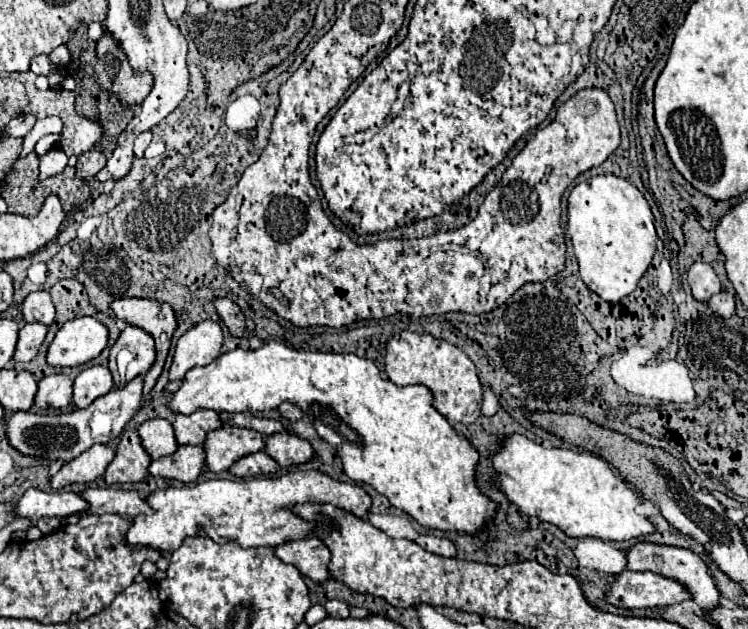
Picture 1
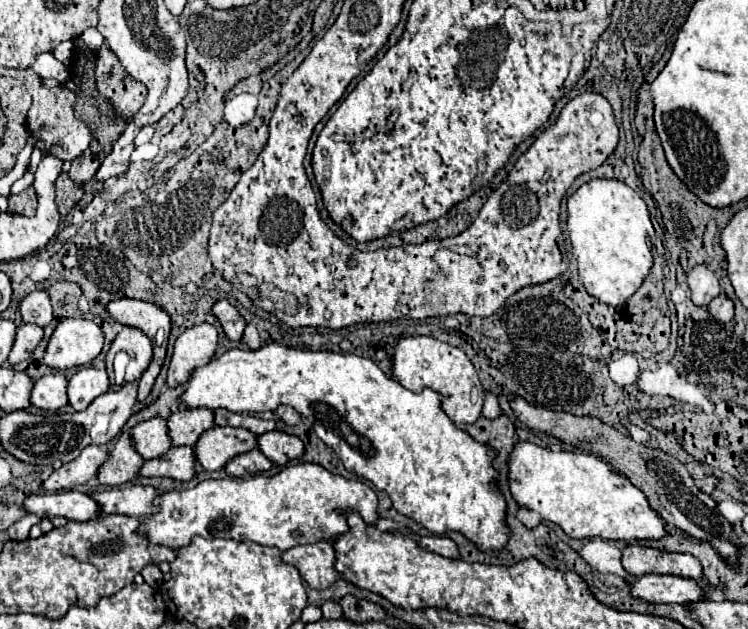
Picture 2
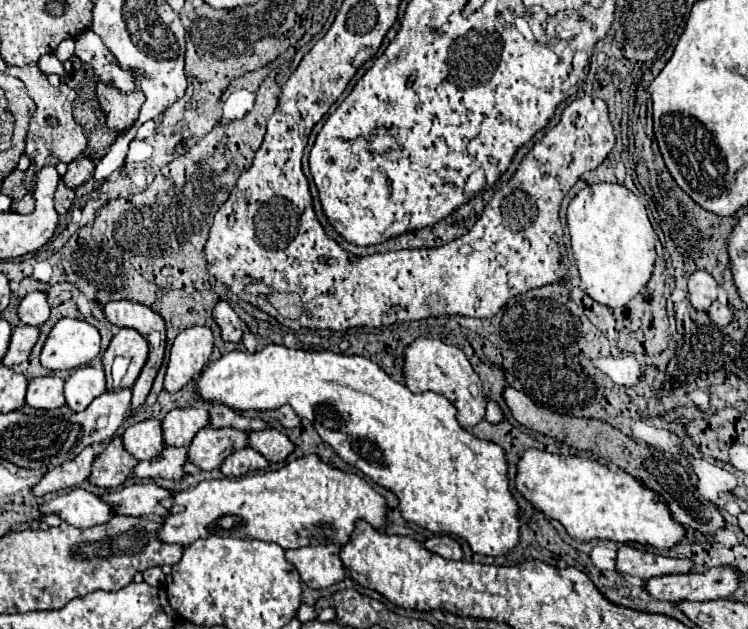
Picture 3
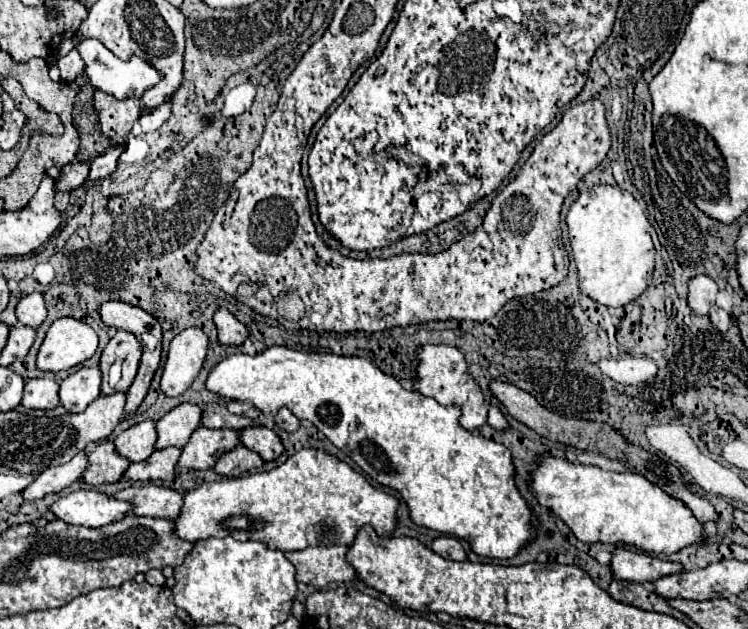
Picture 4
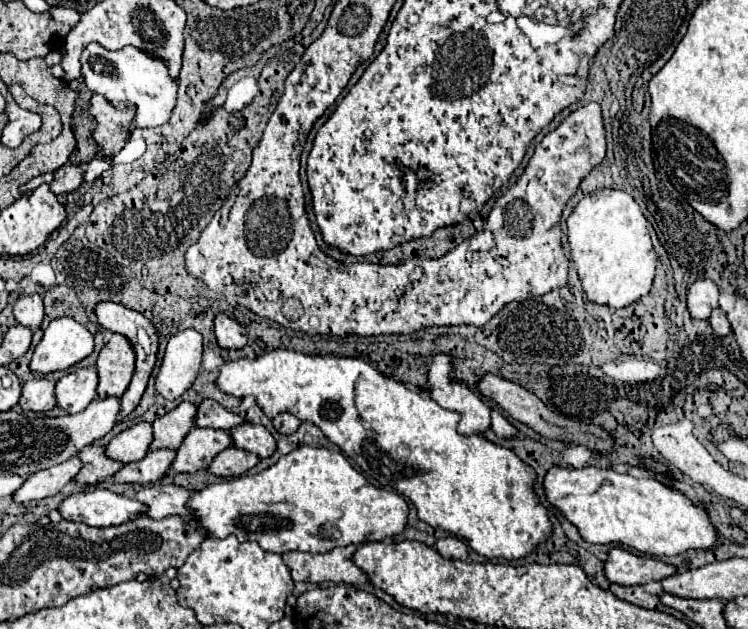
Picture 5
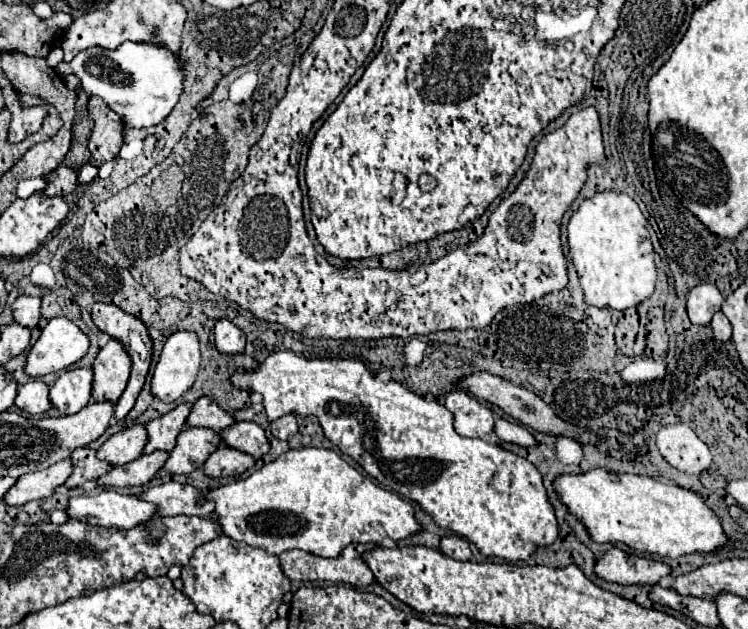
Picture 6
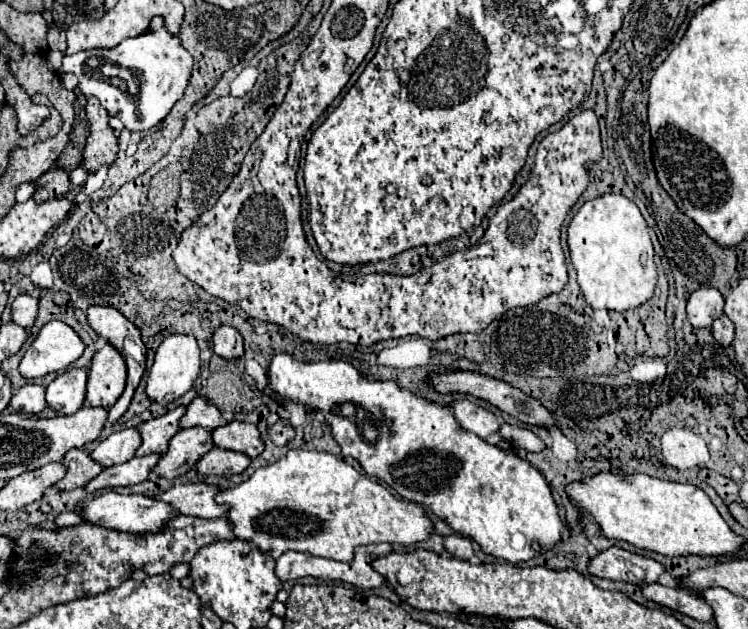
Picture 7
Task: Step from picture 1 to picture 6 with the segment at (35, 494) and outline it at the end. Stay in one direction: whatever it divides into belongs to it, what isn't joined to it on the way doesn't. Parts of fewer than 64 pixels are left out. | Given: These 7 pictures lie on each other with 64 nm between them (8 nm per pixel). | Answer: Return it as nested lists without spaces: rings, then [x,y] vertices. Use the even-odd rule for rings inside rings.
[[[104,490],[96,496],[70,498],[68,516],[92,526],[134,528],[156,516],[156,506],[138,496],[124,496],[116,490]]]

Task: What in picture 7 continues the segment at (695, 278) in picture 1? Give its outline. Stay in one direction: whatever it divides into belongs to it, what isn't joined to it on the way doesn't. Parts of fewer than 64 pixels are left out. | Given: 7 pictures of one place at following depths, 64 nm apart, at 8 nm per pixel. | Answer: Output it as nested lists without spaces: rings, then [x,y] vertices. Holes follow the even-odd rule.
[[[700,288],[690,294],[686,310],[694,328],[710,328],[712,322],[722,316],[724,298],[716,288]]]

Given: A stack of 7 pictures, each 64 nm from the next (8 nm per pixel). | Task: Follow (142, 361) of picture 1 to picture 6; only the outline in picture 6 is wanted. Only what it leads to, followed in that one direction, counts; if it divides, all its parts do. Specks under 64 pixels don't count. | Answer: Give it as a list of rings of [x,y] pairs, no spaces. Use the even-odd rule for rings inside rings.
[[[110,340],[100,348],[92,364],[92,400],[94,402],[116,402],[130,376],[130,356],[118,340]]]

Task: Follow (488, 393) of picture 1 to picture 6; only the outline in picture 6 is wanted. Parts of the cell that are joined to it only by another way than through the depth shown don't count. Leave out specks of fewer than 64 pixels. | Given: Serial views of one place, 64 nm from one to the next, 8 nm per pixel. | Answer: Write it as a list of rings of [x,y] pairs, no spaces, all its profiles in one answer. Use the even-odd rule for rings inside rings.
[[[496,420],[496,434],[502,442],[512,442],[512,444],[518,444],[518,446],[524,446],[524,448],[530,448],[530,446],[538,446],[536,438],[520,424],[512,424],[508,420]]]

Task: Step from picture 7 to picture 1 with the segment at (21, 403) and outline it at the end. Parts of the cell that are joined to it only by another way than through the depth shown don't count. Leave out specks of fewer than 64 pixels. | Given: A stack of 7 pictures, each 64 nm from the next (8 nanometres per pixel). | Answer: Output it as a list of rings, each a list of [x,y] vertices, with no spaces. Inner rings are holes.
[[[52,374],[38,382],[34,404],[38,408],[66,408],[72,402],[72,380],[66,374]]]

